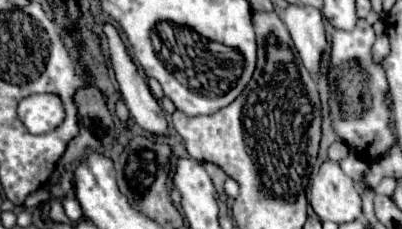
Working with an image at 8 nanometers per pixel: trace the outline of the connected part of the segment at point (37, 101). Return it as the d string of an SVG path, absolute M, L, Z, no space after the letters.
M32 95L20 101L18 117L30 133L48 133L64 119L62 101L56 95Z

